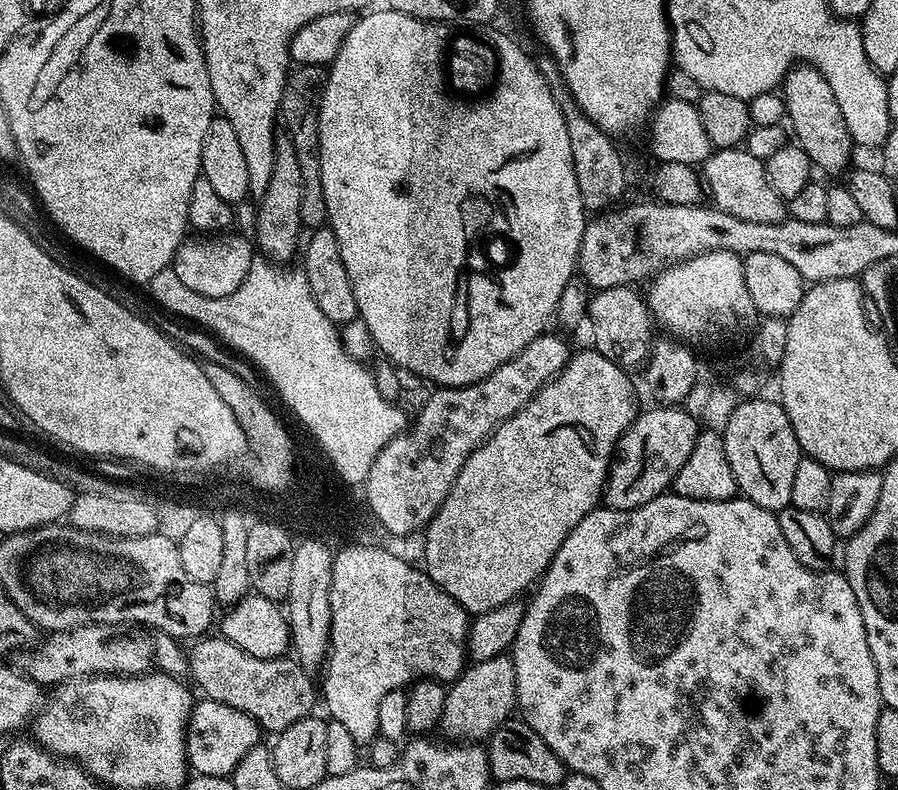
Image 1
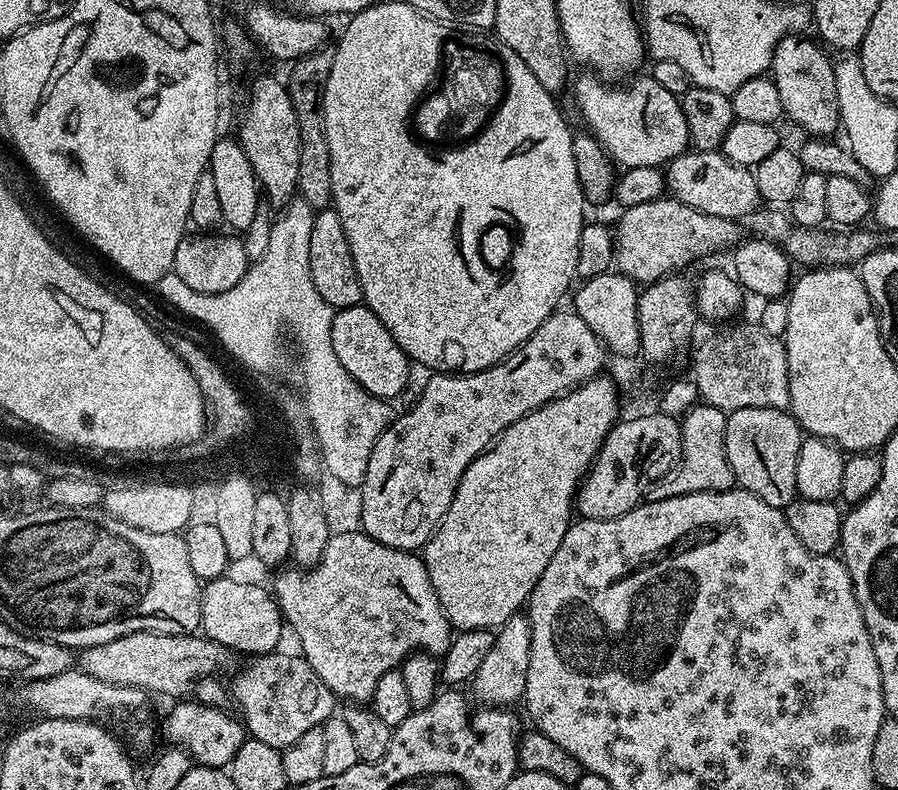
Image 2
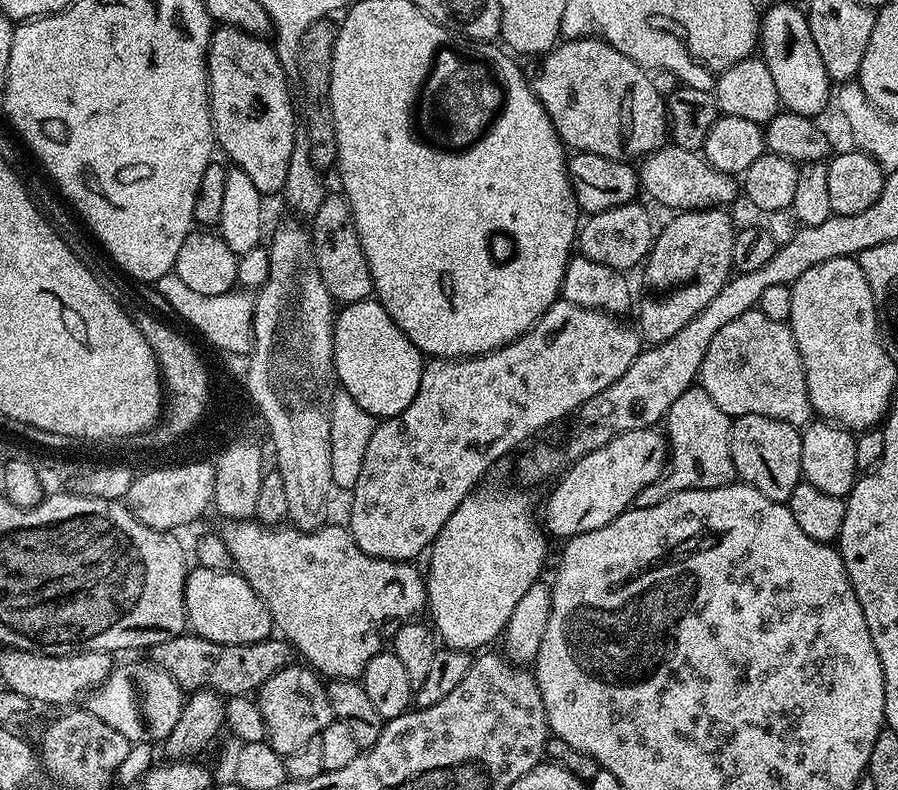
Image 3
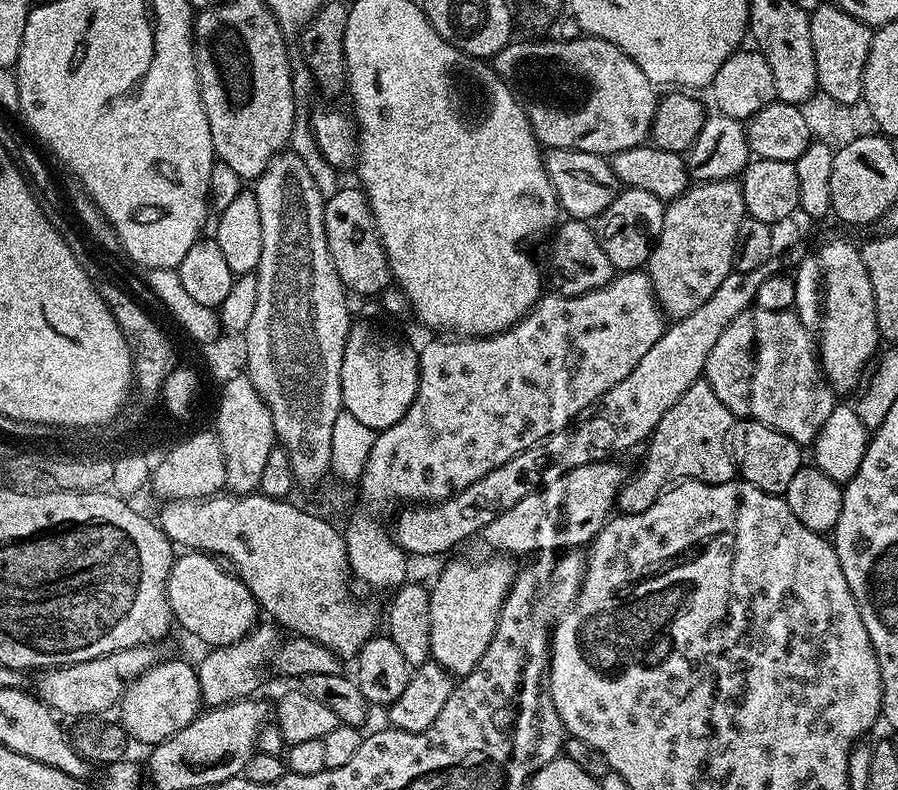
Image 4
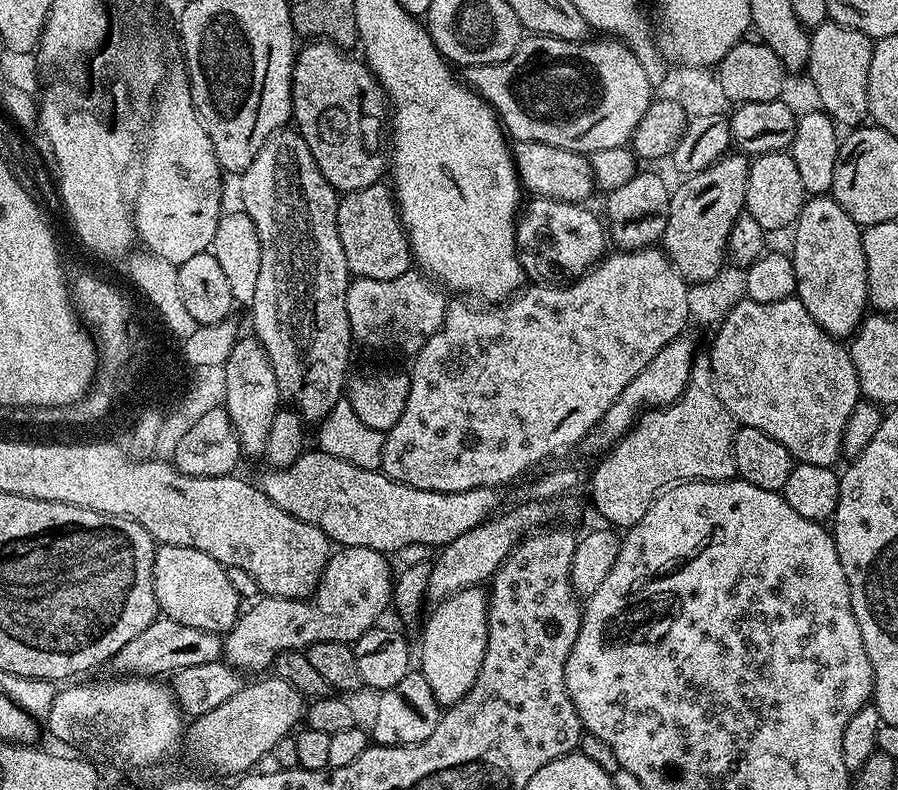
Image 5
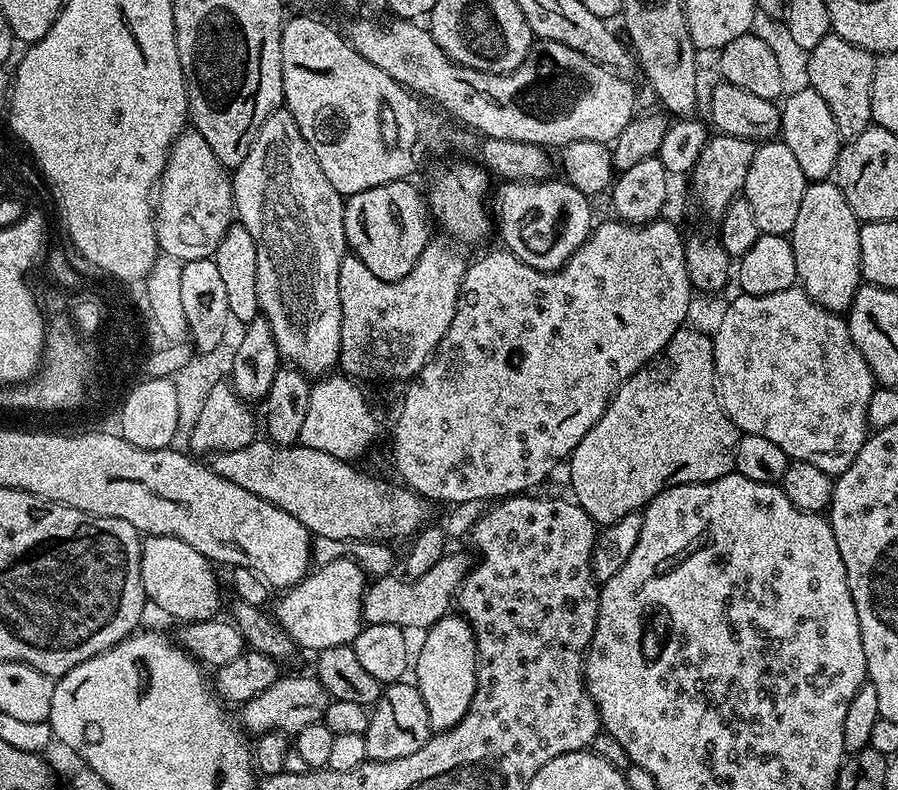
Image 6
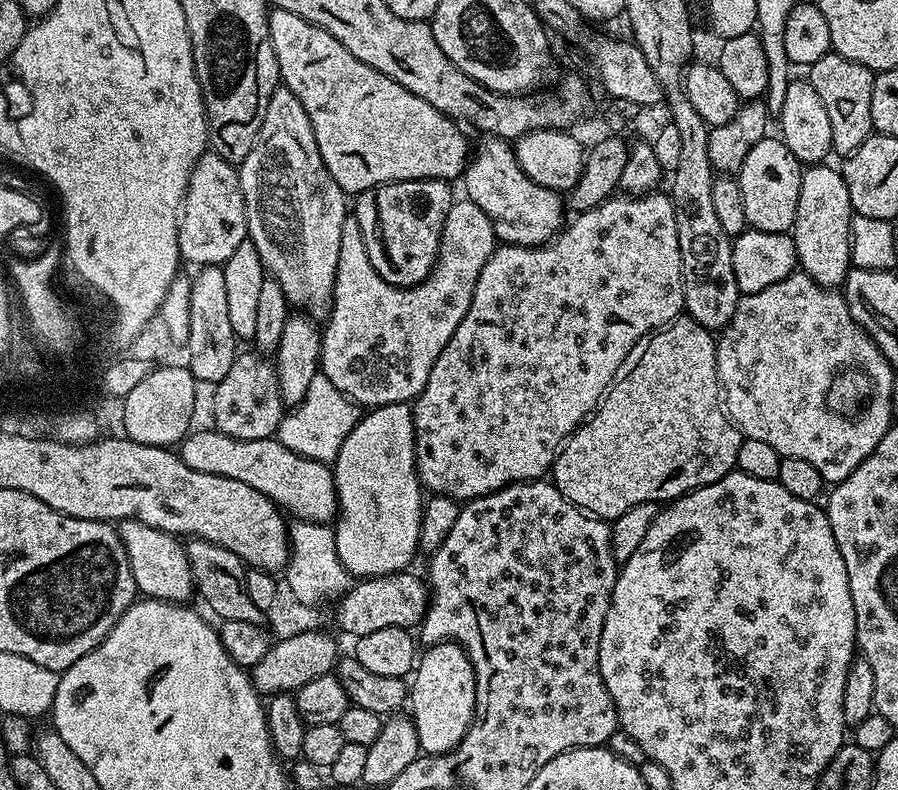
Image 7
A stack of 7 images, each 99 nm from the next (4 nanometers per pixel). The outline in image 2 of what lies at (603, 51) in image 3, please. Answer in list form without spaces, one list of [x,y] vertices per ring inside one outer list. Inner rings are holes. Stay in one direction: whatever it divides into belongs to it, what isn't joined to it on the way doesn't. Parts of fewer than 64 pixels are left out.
[[[584,74],[571,81],[572,100],[584,119],[583,126],[591,136],[605,149],[608,155],[621,169],[637,168],[638,166],[650,166],[660,168],[667,166],[674,158],[689,151],[688,131],[686,130],[686,116],[682,114],[680,96],[660,86],[650,74],[637,75],[629,79],[625,88],[619,88],[619,83],[605,82],[595,74]]]

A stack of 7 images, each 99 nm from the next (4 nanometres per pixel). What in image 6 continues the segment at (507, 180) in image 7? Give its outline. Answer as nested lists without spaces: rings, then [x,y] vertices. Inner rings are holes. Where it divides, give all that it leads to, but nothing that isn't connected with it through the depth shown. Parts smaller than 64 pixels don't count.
[[[550,178],[545,182],[504,182],[499,186],[500,236],[504,239],[503,247],[526,262],[526,266],[539,272],[557,272],[588,241],[594,227],[593,201],[583,196],[573,184],[560,178]]]

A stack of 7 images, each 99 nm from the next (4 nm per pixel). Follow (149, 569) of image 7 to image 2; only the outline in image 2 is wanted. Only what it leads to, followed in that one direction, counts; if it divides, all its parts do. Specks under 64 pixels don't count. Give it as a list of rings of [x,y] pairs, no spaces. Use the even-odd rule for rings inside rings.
[[[219,578],[209,580],[200,593],[200,628],[208,639],[231,648],[233,653],[249,652],[249,657],[263,656],[281,647],[280,635],[286,632],[286,621],[280,615],[275,595],[267,587],[247,584],[244,580]]]

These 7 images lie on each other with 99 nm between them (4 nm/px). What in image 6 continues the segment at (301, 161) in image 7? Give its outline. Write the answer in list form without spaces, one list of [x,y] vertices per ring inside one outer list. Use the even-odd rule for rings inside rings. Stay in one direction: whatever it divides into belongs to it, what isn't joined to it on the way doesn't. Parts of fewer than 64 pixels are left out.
[[[277,110],[270,114],[270,118],[262,126],[254,146],[250,146],[250,154],[231,173],[232,181],[232,203],[235,215],[239,223],[250,230],[250,238],[254,238],[254,246],[258,254],[258,302],[262,315],[270,322],[270,330],[274,334],[274,342],[281,357],[291,367],[299,368],[309,378],[323,378],[333,371],[340,363],[340,327],[342,326],[342,302],[338,294],[338,278],[340,277],[340,263],[348,248],[348,239],[344,233],[344,201],[345,197],[322,174],[322,166],[318,166],[318,158],[310,150],[306,138],[298,130],[298,126],[292,120],[287,110]]]

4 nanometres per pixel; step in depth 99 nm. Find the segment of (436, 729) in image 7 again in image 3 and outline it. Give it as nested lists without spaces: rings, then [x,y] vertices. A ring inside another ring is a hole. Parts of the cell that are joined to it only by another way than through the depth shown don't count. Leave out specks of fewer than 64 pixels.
[[[496,484],[489,488],[484,487],[477,487],[461,502],[458,510],[450,514],[446,526],[442,526],[426,556],[426,608],[429,613],[432,611],[431,623],[434,625],[435,635],[442,641],[443,647],[457,648],[469,654],[487,649],[491,645],[488,643],[503,633],[522,594],[526,594],[526,590],[530,590],[530,586],[541,579],[540,571],[543,570],[544,559],[548,556],[549,541],[537,513],[536,516],[532,513],[531,498],[512,488],[499,488]]]

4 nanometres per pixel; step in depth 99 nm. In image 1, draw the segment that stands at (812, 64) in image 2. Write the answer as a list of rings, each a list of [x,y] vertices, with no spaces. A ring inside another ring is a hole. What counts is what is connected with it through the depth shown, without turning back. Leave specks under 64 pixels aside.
[[[799,63],[785,74],[782,95],[786,120],[795,143],[799,144],[802,150],[806,150],[819,171],[820,168],[824,172],[842,171],[852,160],[854,141],[846,126],[846,118],[842,118],[838,98],[834,98],[834,90],[830,90],[830,82],[826,82],[823,74],[811,64]]]

